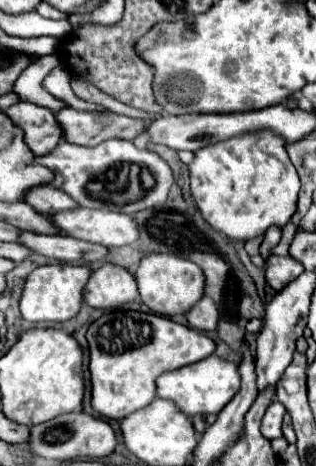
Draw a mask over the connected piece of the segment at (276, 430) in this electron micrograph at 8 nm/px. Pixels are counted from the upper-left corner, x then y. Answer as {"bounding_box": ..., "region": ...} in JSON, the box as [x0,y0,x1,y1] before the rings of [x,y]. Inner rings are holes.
{"bounding_box":[260,401,286,439],"region":[[[274,401],[268,407],[268,411],[266,411],[264,419],[262,419],[262,427],[260,427],[262,435],[266,439],[282,437],[282,419],[284,419],[284,413],[286,413],[286,409],[284,409],[284,405],[280,401]]]}

